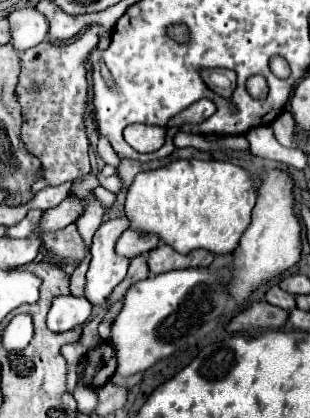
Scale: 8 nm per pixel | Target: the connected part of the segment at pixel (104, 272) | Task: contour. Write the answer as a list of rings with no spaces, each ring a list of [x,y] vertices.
[[[122,216],[106,220],[104,224],[100,224],[100,228],[94,234],[90,246],[92,260],[86,274],[86,298],[92,304],[102,304],[128,272],[130,258],[118,256],[114,250],[118,236],[128,228],[130,220]]]

